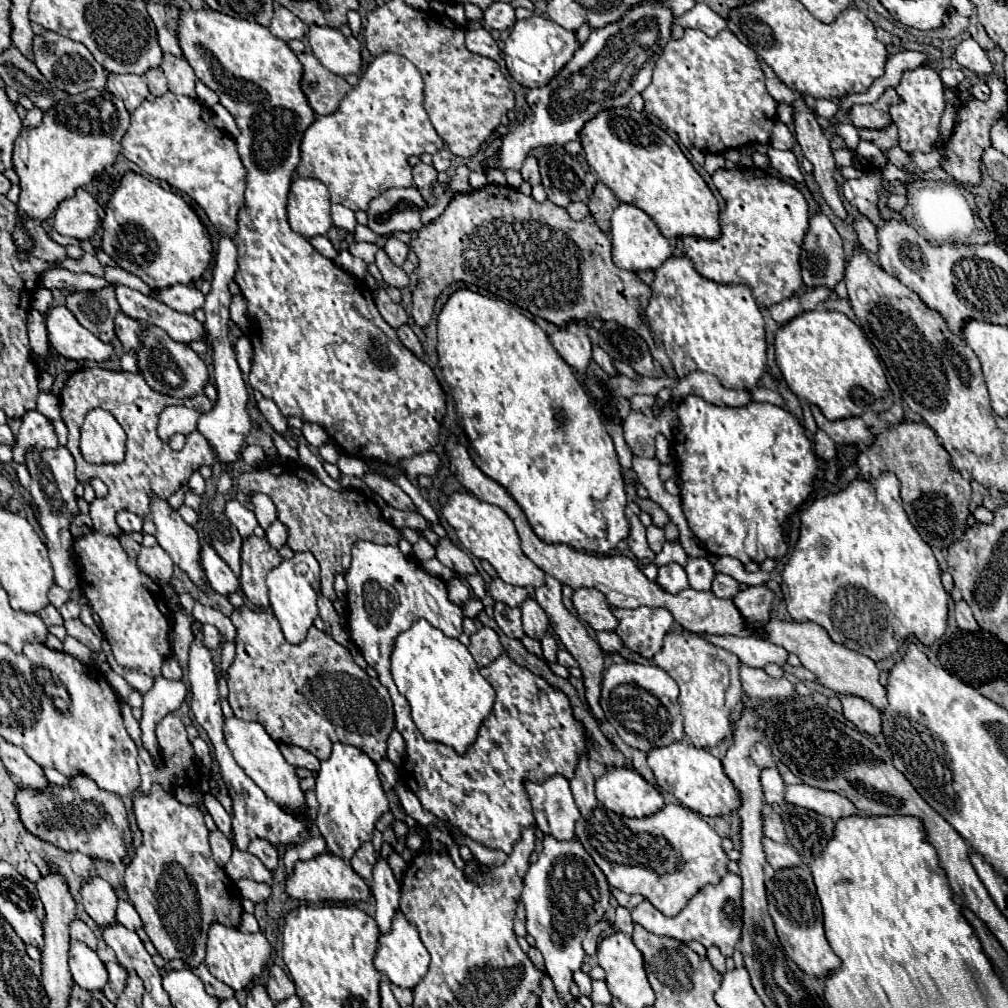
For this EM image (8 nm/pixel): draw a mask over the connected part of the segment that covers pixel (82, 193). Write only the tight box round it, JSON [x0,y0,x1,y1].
[53,188,99,240]

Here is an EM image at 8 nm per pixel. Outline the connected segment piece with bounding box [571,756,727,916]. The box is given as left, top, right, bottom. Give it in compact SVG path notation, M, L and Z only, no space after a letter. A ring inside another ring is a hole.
M581 756L575 778L571 780L571 792L581 812L581 818L577 820L575 836L579 838L587 854L593 858L593 862L601 868L611 888L619 888L621 892L627 894L643 894L665 916L677 916L693 898L693 894L697 894L697 890L701 890L705 884L719 882L721 876L727 872L727 854L721 848L721 836L703 820L701 814L687 810L683 806L667 804L659 812L645 818L621 818L615 812L607 810L595 798L593 788L595 788L595 778L587 768L587 756Z

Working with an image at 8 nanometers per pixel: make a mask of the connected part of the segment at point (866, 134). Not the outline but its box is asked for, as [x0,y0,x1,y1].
[859,124,897,152]

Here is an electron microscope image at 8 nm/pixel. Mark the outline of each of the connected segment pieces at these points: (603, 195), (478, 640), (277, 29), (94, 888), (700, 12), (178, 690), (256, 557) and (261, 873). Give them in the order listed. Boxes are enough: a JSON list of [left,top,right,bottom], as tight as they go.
[[587,184,619,232],[469,624,503,666],[269,4,307,42],[81,876,117,926],[675,4,727,38],[141,676,187,758],[241,536,283,608],[225,850,271,884]]

